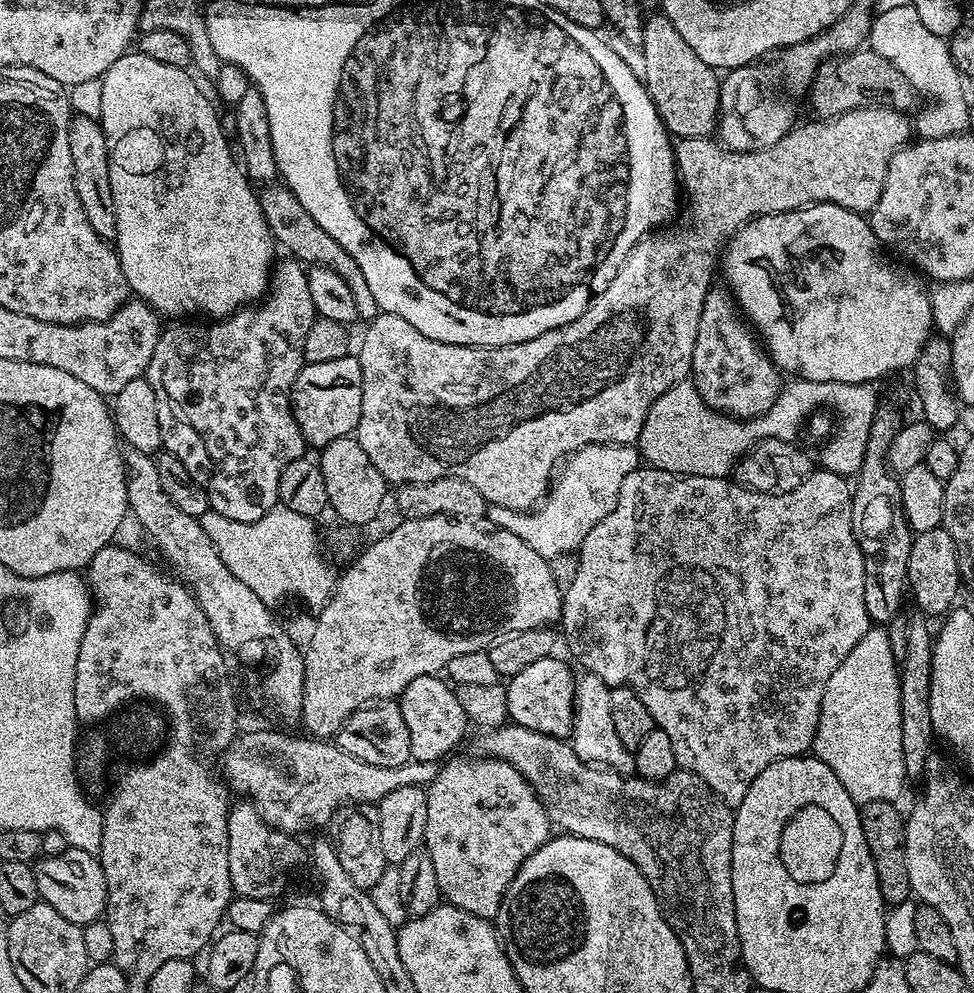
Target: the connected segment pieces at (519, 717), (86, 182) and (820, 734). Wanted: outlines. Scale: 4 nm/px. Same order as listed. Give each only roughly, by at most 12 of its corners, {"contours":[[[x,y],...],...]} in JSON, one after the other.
{"contours":[[[553,654],[506,684],[511,723],[568,738],[576,676]],[[99,120],[68,124],[74,190],[97,234],[118,234]],[[869,627],[811,751],[857,806],[899,801],[900,670]]]}

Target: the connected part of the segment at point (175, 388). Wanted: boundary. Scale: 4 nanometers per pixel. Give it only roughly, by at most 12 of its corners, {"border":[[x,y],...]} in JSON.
{"border":[[305,265],[231,316],[165,327],[163,451],[258,522],[305,455]]}

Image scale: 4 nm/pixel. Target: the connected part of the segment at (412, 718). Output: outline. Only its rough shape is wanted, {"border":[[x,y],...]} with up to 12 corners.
{"border":[[414,678],[399,696],[414,760],[443,761],[469,731],[455,687]]}

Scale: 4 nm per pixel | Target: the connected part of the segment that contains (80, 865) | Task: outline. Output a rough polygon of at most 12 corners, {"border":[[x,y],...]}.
{"border":[[68,847],[34,867],[41,901],[83,926],[103,917],[106,874]]}

